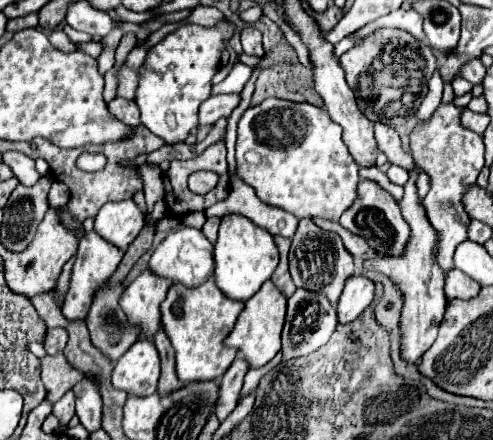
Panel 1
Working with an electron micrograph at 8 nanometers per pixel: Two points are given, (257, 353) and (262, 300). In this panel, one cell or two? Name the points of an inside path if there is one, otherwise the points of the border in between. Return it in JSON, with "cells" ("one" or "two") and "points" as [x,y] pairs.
{"cells":"one","points":[[256,352]]}

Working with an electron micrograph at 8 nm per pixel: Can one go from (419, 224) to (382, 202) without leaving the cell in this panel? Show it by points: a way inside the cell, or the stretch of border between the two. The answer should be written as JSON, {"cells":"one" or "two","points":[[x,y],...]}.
{"cells":"two","points":[[379,257],[400,255],[409,240],[410,227],[404,220],[397,201]]}

